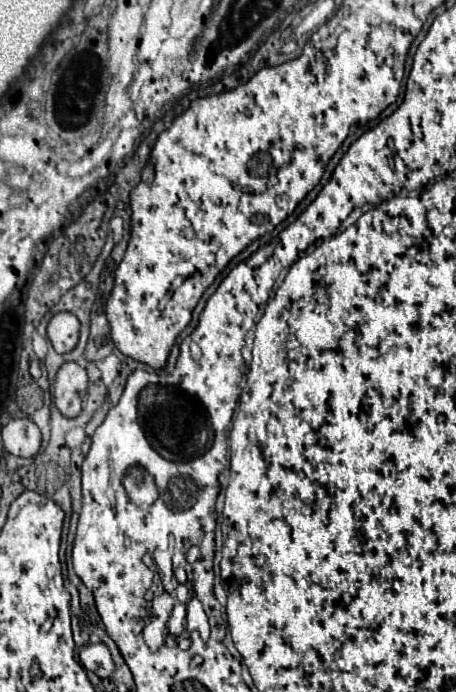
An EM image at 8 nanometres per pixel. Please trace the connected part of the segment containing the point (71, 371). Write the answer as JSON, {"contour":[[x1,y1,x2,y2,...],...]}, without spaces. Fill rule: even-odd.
{"contour":[[66,361,54,381,54,403,66,417,76,417,82,409,82,401,88,389,86,369,74,361]]}

